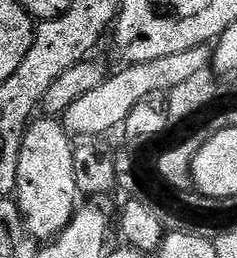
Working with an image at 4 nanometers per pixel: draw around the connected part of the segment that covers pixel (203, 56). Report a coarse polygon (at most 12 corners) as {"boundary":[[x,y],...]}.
{"boundary":[[208,46],[125,65],[63,112],[74,138],[121,127],[139,103],[212,61]]}

